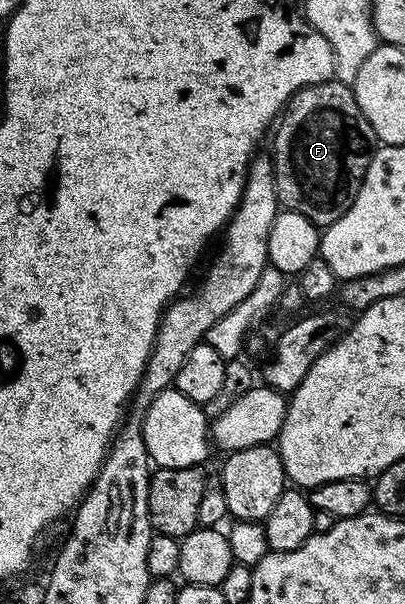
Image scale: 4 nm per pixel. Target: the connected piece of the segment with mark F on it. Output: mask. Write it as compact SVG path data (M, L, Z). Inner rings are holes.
M332 77L295 92L274 131L275 188L280 204L326 229L346 213L361 189L369 161L377 150L373 125L361 113L354 90Z

